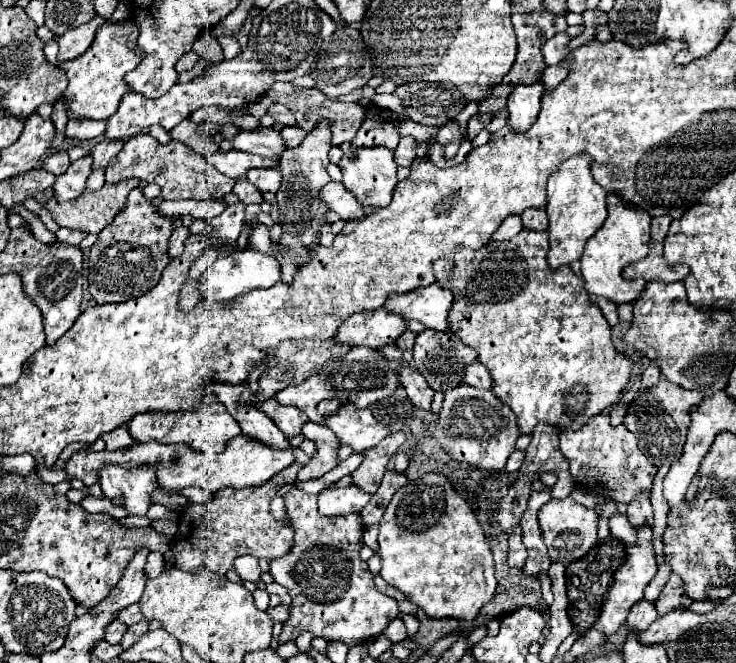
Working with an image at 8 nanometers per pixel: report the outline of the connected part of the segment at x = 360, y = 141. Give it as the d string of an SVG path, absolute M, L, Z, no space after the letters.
M381 110L374 114L367 113L361 129L357 131L355 139L351 141L353 147L375 147L375 145L385 145L389 149L395 149L399 135L391 129L385 127L387 118L381 115Z

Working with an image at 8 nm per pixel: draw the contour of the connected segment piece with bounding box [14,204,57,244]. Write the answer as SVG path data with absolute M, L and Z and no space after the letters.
M23 204L15 207L14 212L28 222L35 237L43 243L53 244L57 241L55 233L49 231L38 216L28 211Z

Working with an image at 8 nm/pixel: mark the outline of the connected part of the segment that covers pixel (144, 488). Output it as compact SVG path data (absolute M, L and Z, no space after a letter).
M105 465L99 473L99 485L103 493L113 499L117 495L125 497L125 509L129 515L145 515L149 509L149 497L155 489L155 471L153 467L121 467L121 465Z

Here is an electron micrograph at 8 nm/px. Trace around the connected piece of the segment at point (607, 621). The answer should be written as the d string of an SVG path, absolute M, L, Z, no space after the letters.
M641 525L637 529L637 543L635 545L627 545L625 547L625 563L615 571L615 581L607 591L607 597L603 601L599 619L595 623L595 629L599 629L605 635L615 633L627 619L627 613L631 611L631 607L643 599L643 589L647 587L649 579L657 573L657 561L655 561L655 553L653 553L653 543L651 543L651 527L649 525Z

